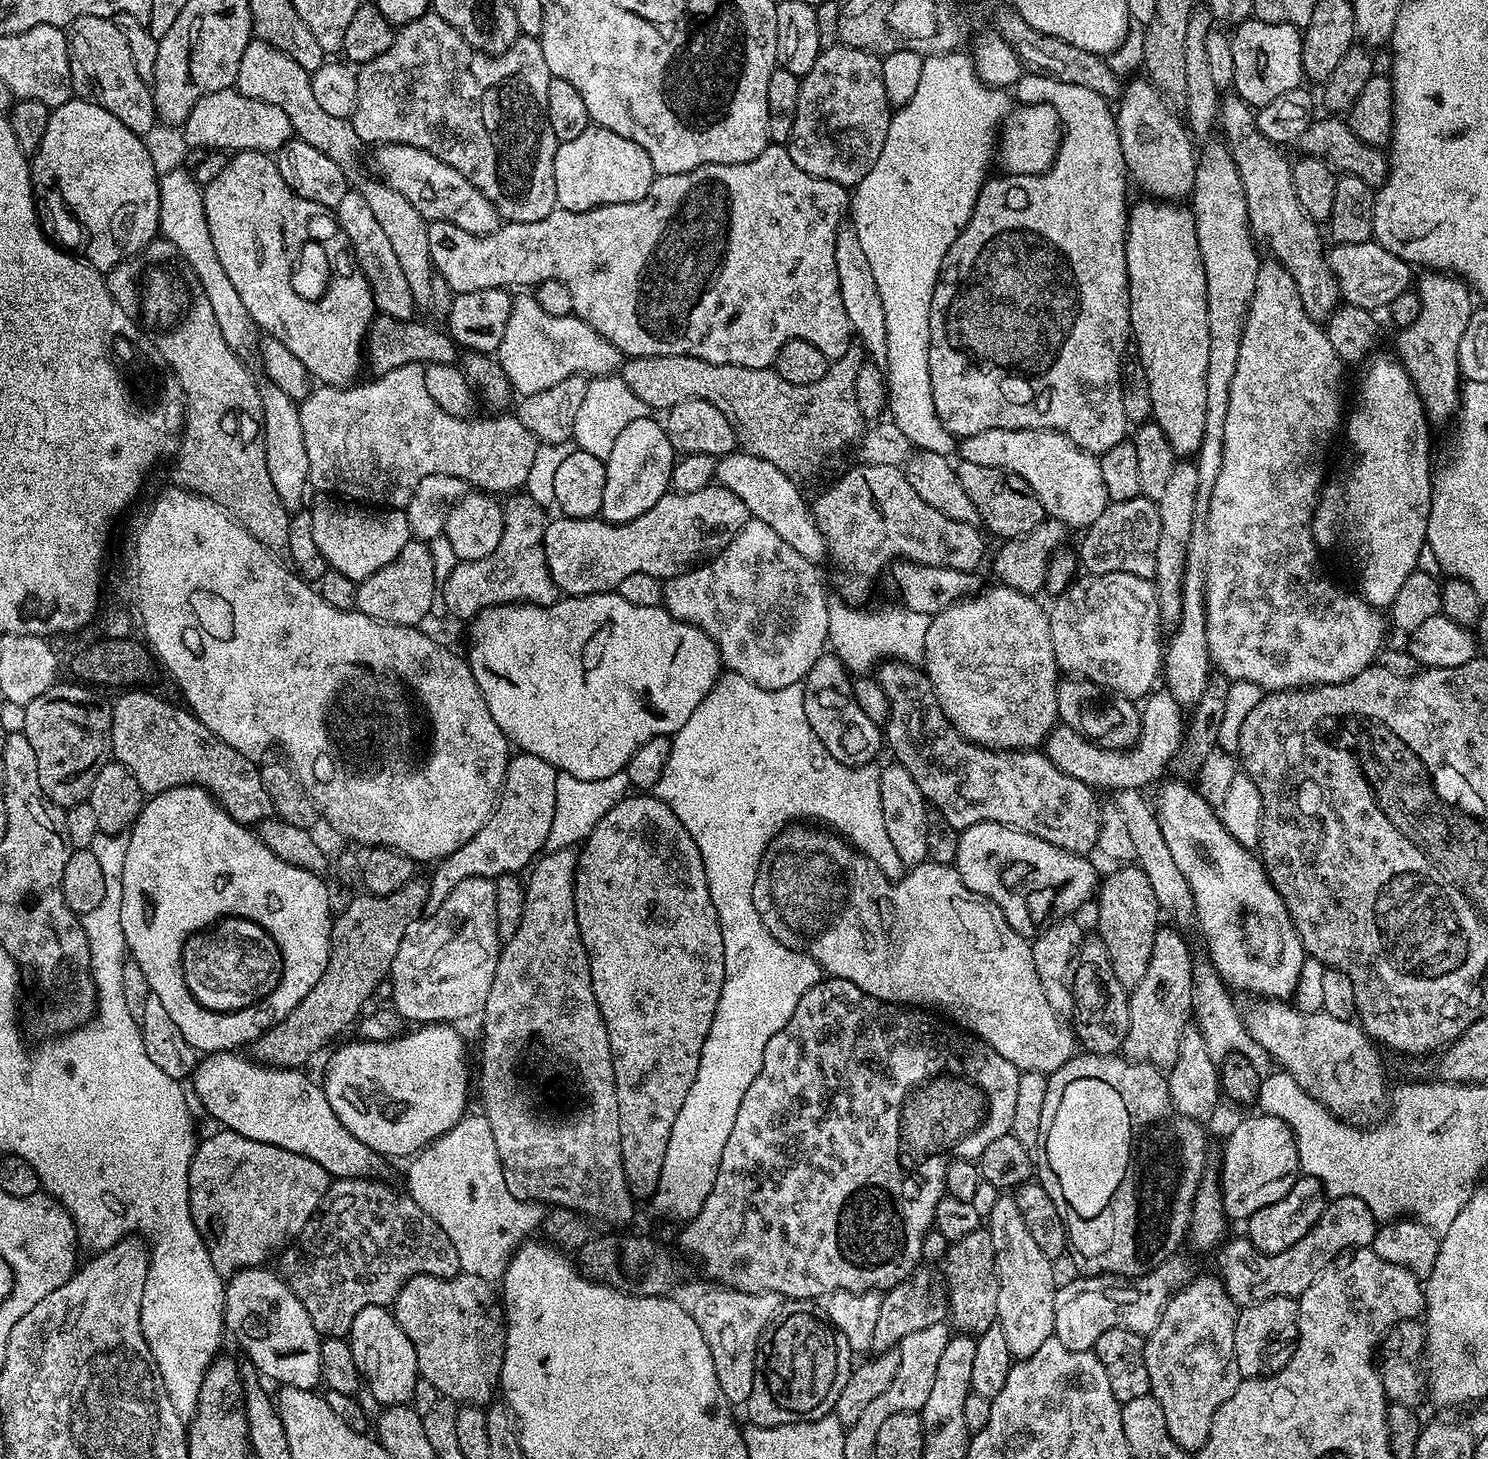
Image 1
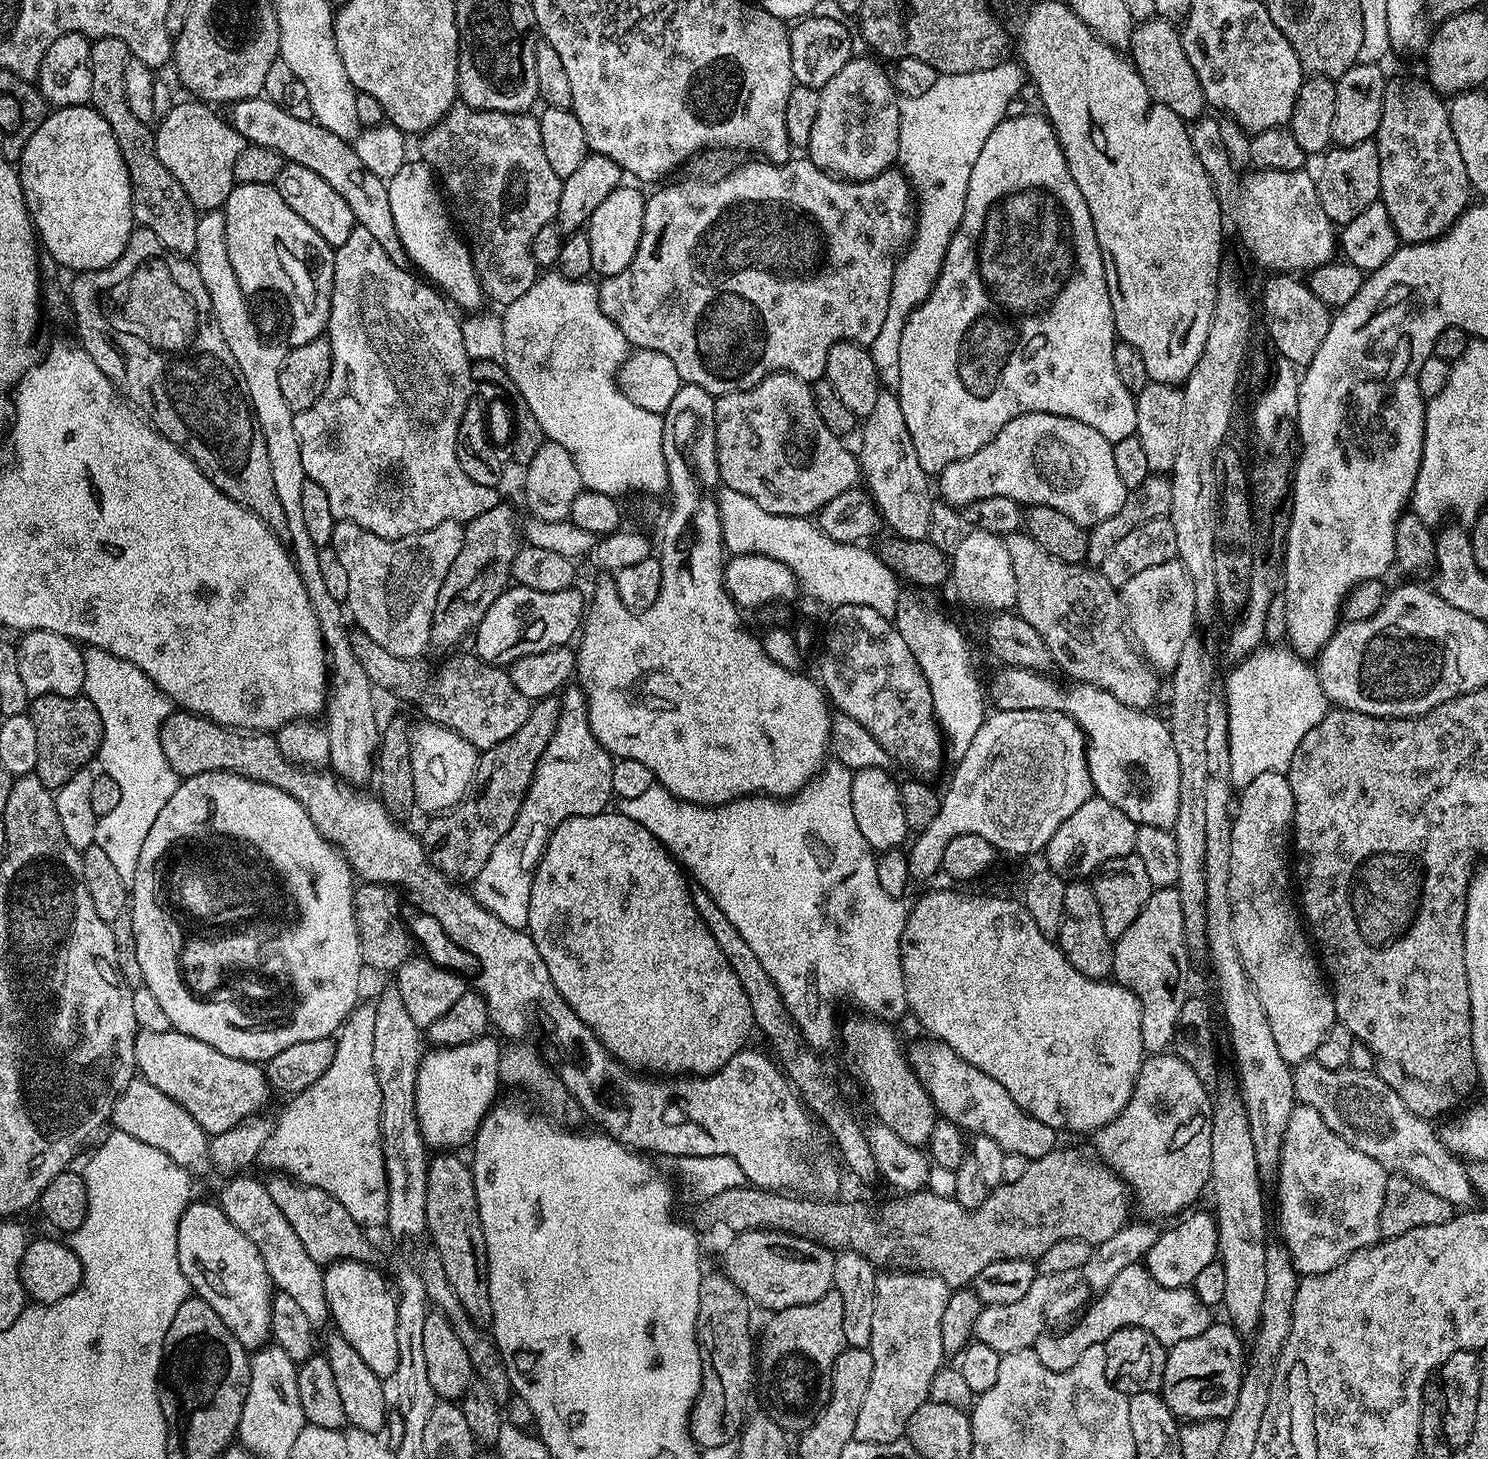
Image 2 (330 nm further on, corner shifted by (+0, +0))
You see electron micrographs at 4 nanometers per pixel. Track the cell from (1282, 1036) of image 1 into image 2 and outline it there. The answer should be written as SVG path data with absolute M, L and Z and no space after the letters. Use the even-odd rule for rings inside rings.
M1315 1058L1295 1065L1292 1077L1296 1099L1322 1114L1322 1122L1338 1134L1354 1150L1370 1154L1374 1162L1384 1167L1385 1172L1408 1176L1414 1182L1426 1186L1430 1194L1446 1198L1453 1206L1468 1206L1472 1200L1472 1180L1457 1157L1441 1142L1437 1129L1431 1128L1423 1116L1408 1111L1398 1094L1382 1082L1375 1071L1355 1072L1349 1066L1338 1070L1326 1070Z

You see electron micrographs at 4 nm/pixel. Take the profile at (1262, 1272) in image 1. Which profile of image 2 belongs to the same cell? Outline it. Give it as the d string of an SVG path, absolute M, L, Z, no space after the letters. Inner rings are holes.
M1135 1264L1126 1266L1105 1292L1095 1297L1096 1301L1088 1308L1088 1313L1073 1326L1069 1332L1061 1336L1042 1334L1034 1345L1038 1354L1038 1362L1046 1366L1046 1370L1065 1372L1073 1368L1090 1350L1090 1346L1104 1345L1114 1334L1114 1330L1122 1330L1126 1326L1138 1326L1142 1330L1150 1330L1158 1342L1171 1346L1178 1342L1186 1342L1186 1338L1198 1338L1202 1330L1210 1323L1209 1305L1203 1304L1191 1287L1164 1288L1148 1273L1147 1267Z

